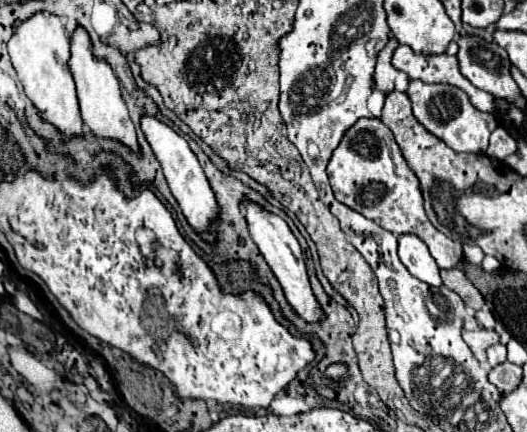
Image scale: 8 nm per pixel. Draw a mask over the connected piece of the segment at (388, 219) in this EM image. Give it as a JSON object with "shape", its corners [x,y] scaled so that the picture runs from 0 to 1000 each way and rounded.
{"shape":[[[681,275],[681,285],[658,303],[620,382],[620,405],[643,470],[693,498],[696,507],[719,512],[727,530],[750,544],[791,544],[806,558],[837,623],[860,623],[879,600],[875,567],[829,535],[810,507],[795,414],[776,391],[742,299],[723,275]]]}

